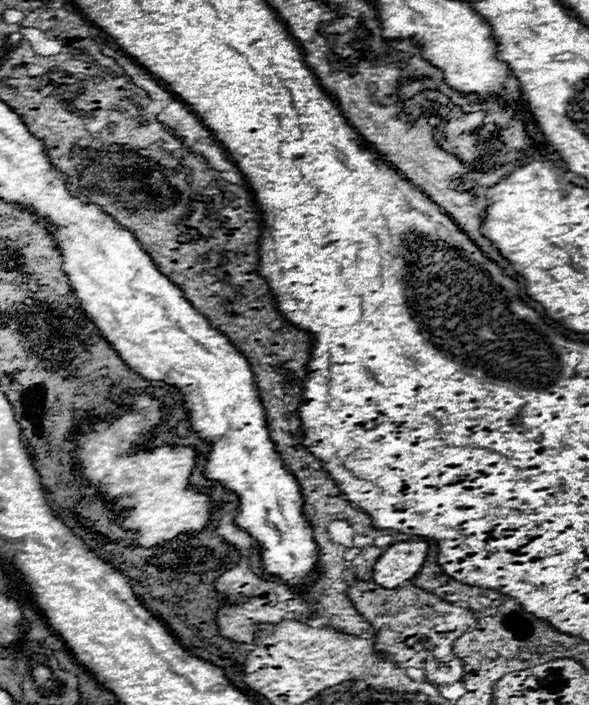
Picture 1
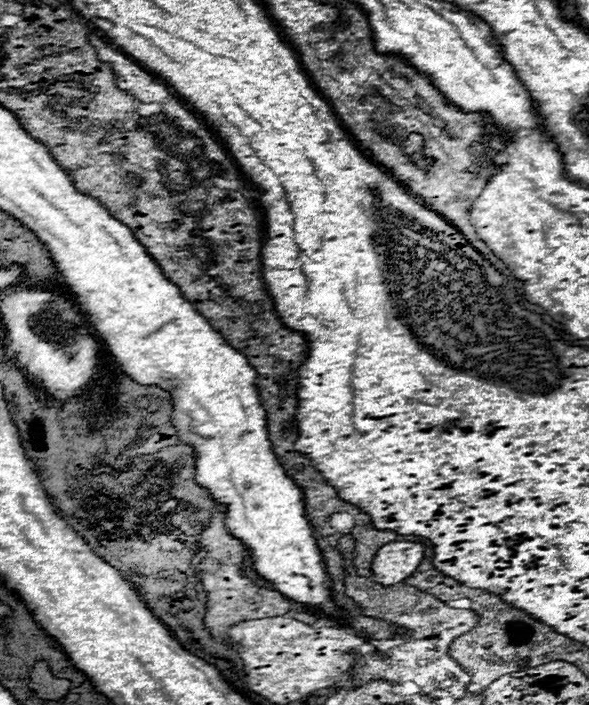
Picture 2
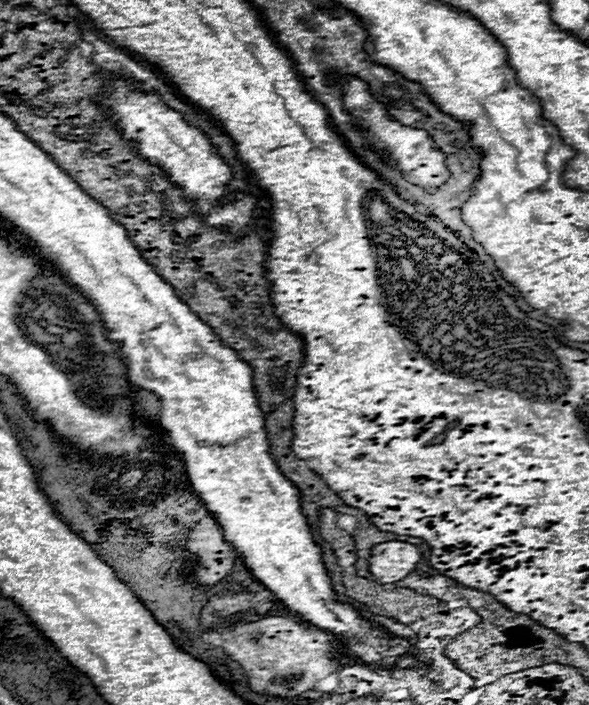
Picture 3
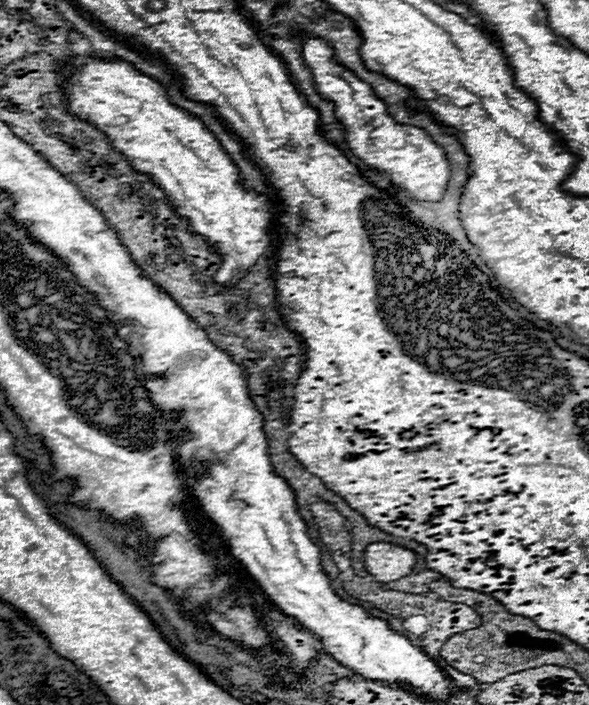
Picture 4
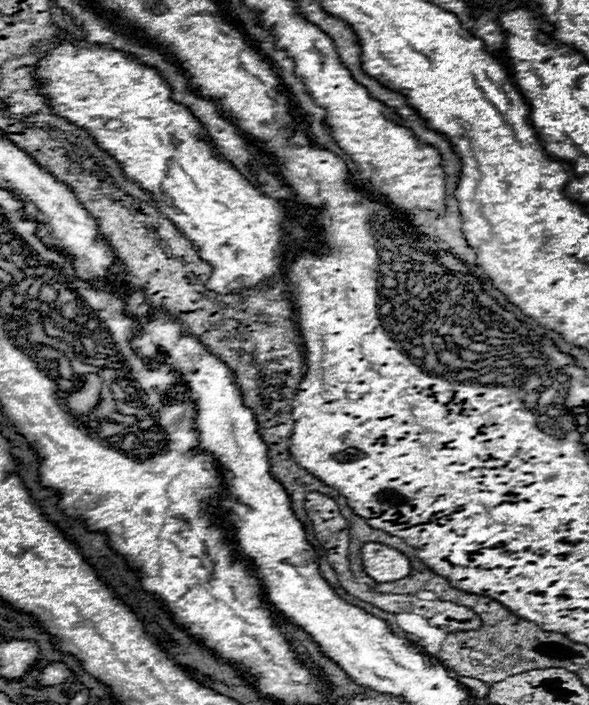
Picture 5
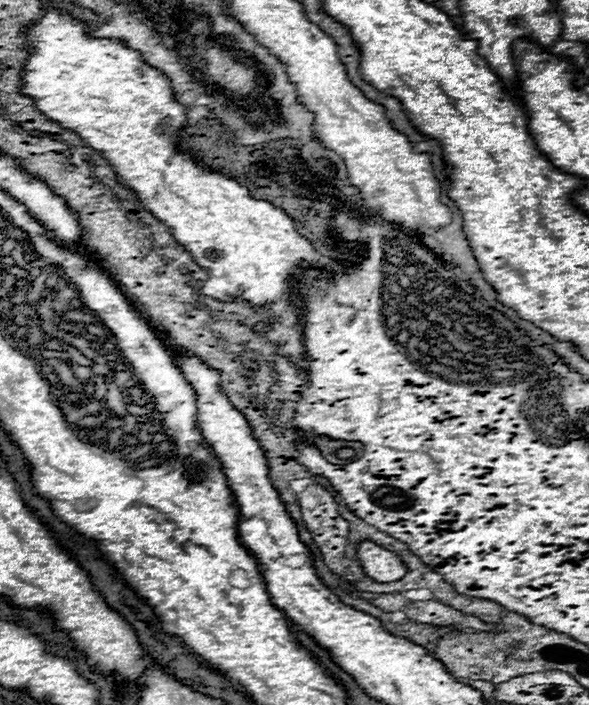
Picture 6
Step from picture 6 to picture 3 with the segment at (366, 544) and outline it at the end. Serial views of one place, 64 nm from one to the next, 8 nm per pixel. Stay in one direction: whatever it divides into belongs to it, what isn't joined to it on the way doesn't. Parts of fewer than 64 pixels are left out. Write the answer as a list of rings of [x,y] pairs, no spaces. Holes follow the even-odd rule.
[[[384,542],[372,548],[370,574],[378,584],[392,584],[410,574],[420,562],[422,552],[408,542]]]

